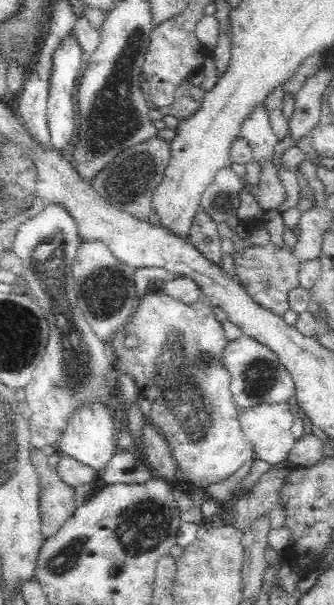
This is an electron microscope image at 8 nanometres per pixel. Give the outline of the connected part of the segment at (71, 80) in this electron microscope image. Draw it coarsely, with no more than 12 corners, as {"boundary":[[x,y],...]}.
{"boundary":[[75,37],[52,56],[47,122],[50,148],[76,136],[74,91],[85,66]]}

